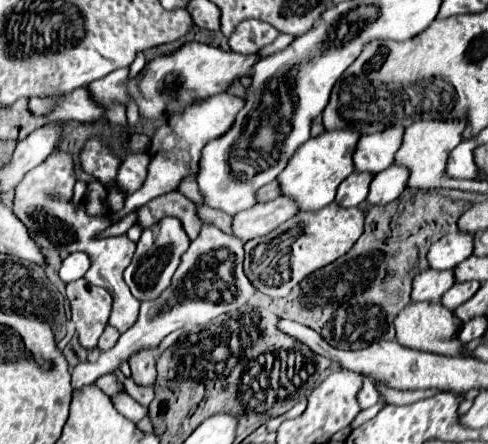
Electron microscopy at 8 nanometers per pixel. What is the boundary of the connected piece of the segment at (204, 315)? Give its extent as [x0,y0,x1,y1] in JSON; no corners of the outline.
[71,226,255,388]

